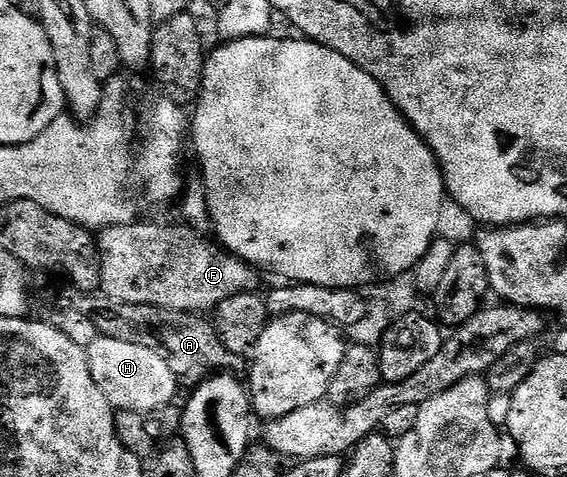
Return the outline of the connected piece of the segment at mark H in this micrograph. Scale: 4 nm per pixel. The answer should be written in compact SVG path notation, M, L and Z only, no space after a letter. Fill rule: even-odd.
M99 337L88 347L91 377L117 411L154 411L174 402L179 380L171 365L152 347Z

